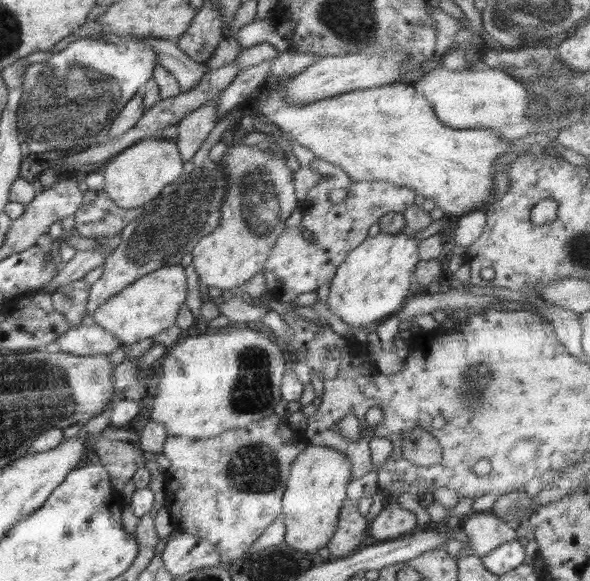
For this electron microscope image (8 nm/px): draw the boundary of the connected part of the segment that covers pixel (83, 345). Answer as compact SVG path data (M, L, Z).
M91 323L89 326L70 327L61 337L56 339L60 351L78 356L95 356L113 353L119 349L120 341L100 325Z

